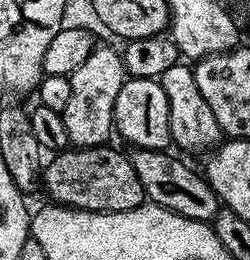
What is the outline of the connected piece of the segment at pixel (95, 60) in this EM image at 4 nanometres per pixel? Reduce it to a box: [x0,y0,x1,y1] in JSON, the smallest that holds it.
[63,45,126,150]

